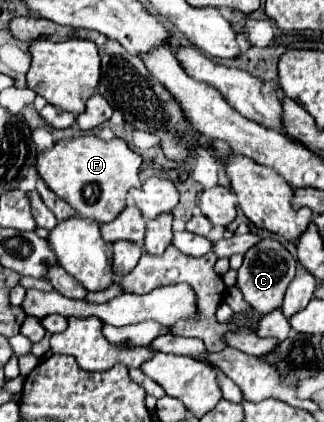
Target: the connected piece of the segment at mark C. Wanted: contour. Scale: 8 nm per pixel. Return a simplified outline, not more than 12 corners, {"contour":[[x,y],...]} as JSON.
{"contour":[[276,239],[244,255],[236,285],[260,315],[282,305],[296,261]]}

